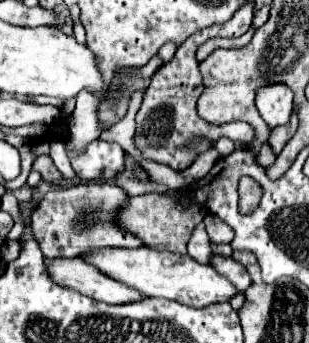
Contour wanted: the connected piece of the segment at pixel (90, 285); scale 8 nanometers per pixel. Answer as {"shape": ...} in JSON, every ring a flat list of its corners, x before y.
{"shape":[[81,258,79,260,53,260,47,270,57,284,65,288,73,288,105,304,131,304,131,302,139,302,147,298,139,290,105,276,99,268,95,268,93,264,87,264]]}

